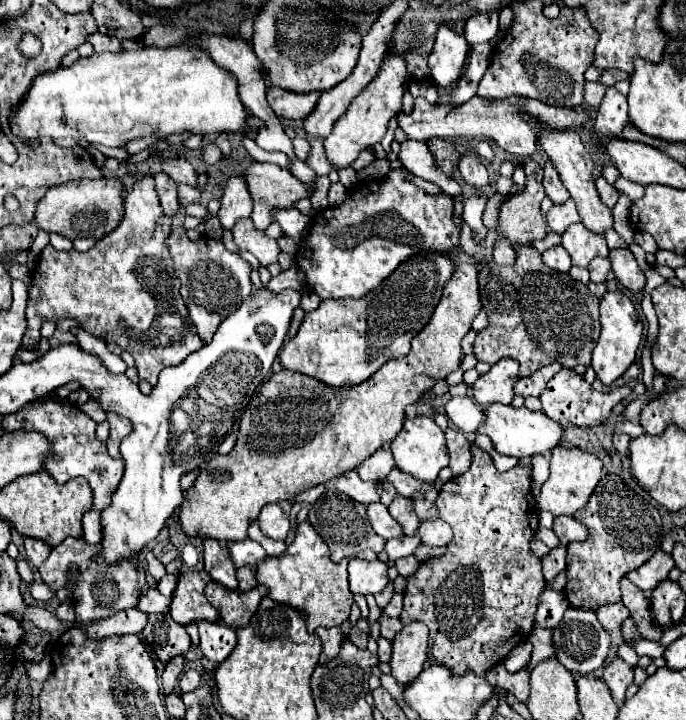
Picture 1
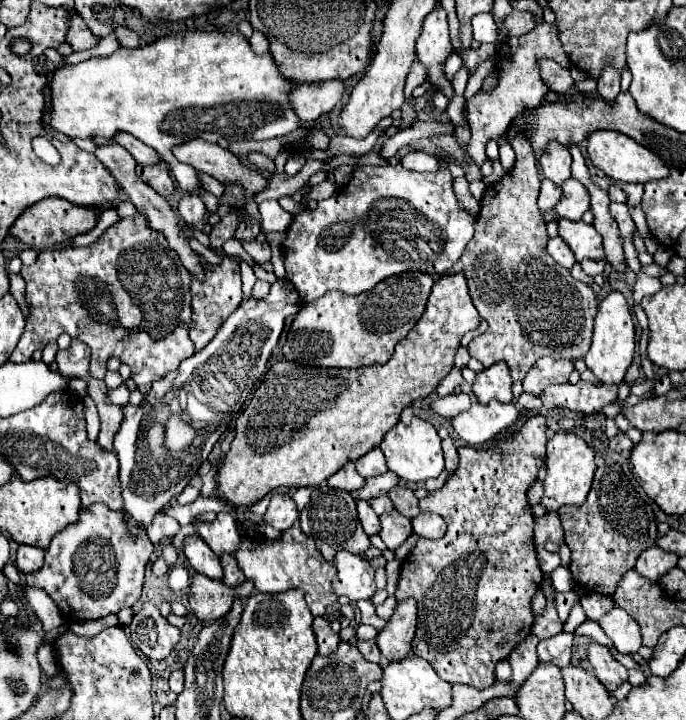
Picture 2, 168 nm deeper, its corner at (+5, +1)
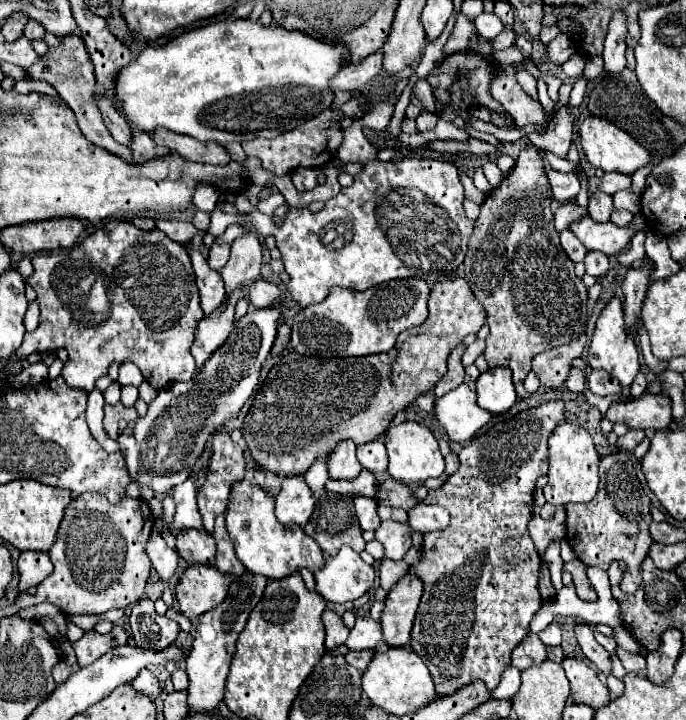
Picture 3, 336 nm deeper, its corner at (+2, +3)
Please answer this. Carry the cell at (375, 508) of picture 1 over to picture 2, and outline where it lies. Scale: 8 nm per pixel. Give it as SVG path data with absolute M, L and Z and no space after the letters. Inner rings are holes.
M357 501L357 511L359 511L359 521L365 529L367 535L375 535L381 529L379 517L375 515L375 511L371 509L371 505L367 501Z

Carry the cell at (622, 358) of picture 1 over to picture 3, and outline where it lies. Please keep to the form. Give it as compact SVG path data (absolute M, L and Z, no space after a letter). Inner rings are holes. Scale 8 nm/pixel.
M612 297L608 301L608 305L602 309L598 323L596 323L596 331L588 349L588 365L592 369L604 369L608 371L614 379L620 381L620 385L630 387L630 383L634 381L636 373L640 371L640 361L638 361L638 347L632 341L632 337L628 337L628 327L624 325L624 311L622 311L622 301L618 297Z

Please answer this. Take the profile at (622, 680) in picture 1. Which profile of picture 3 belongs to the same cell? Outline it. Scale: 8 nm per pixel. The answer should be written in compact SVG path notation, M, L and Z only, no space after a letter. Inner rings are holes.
M576 625L576 637L578 637L578 643L584 651L584 655L598 667L600 673L604 675L610 675L612 673L612 657L610 653L594 639L594 633L588 625Z

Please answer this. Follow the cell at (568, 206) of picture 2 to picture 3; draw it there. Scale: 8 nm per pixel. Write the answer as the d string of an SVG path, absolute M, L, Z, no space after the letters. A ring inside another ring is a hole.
M604 173L604 179L590 177L588 179L588 189L590 189L590 195L594 195L596 191L604 191L608 195L614 195L620 189L630 189L630 183L632 183L632 179L628 175Z

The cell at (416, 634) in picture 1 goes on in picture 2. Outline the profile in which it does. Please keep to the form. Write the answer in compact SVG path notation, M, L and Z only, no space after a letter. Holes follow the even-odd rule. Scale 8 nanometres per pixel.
M403 599L397 601L397 607L387 621L387 625L377 635L377 645L381 649L381 655L389 661L403 659L411 651L411 641L415 635L417 625L417 607L415 599Z

